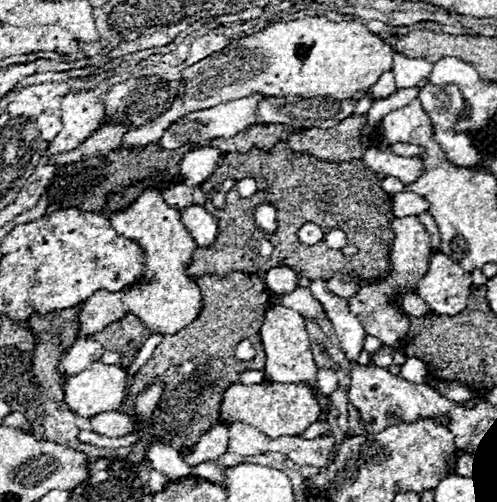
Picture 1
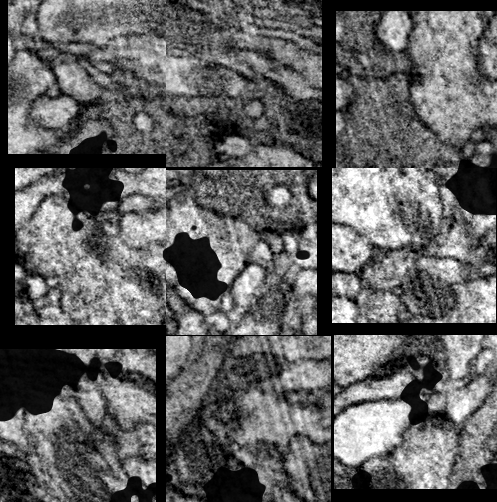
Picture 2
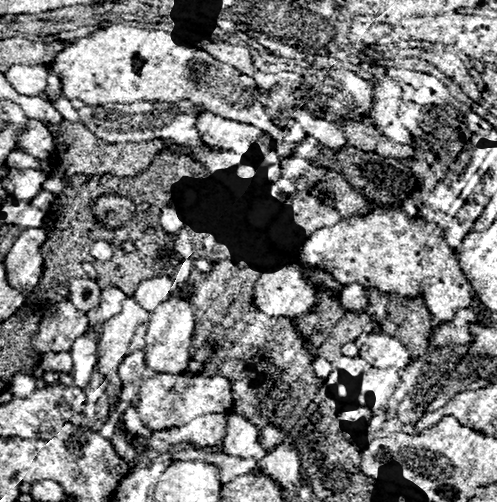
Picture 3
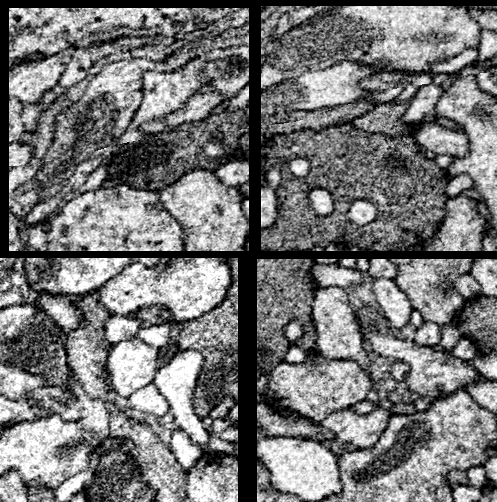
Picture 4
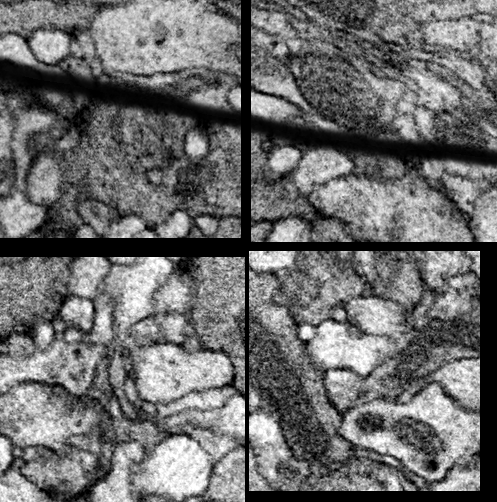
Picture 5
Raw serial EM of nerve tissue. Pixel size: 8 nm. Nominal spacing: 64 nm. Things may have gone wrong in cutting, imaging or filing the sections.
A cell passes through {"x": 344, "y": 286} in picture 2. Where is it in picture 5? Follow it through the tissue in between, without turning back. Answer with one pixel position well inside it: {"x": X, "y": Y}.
{"x": 374, "y": 316}

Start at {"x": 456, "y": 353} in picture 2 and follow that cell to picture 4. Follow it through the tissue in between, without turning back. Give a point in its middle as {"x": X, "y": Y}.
{"x": 177, "y": 378}

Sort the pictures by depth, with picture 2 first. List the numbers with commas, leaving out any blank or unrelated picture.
2, 4, 1, 3, 5

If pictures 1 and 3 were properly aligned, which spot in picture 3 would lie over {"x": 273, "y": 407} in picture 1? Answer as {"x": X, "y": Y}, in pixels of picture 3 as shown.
{"x": 180, "y": 397}

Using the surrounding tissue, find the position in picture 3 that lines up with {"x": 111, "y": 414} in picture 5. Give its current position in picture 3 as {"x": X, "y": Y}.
{"x": 114, "y": 444}

